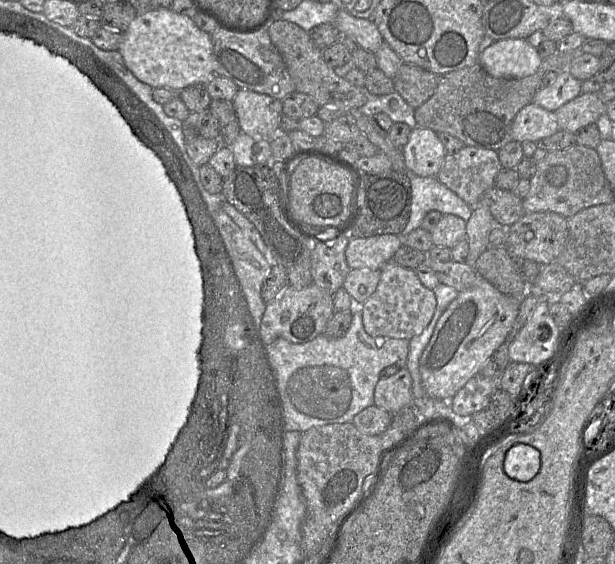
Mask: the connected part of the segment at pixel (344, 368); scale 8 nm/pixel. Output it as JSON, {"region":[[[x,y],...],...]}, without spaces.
{"region":[[[442,283],[433,291],[437,302],[433,318],[423,332],[410,341],[369,335],[363,326],[361,304],[354,303],[351,324],[340,338],[330,338],[322,333],[305,343],[278,338],[265,346],[281,398],[284,430],[305,432],[316,426],[352,422],[359,412],[374,405],[374,391],[381,379],[381,372],[393,365],[409,371],[412,378],[412,406],[423,419],[453,415],[449,400],[436,399],[426,393],[419,372],[420,357],[433,335],[437,321],[459,294],[456,289]]]}

